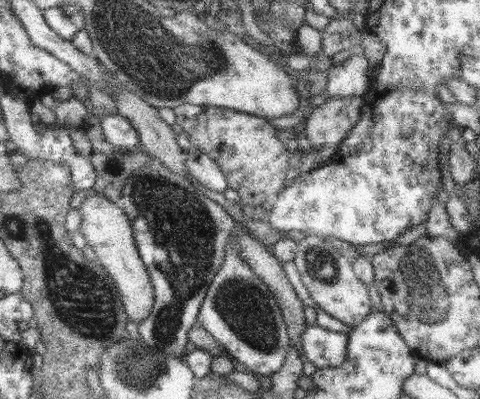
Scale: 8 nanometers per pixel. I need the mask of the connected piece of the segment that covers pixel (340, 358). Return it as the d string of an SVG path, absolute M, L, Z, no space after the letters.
M307 325L302 332L302 347L306 360L321 370L331 370L344 364L348 346L347 334L334 332L319 325Z

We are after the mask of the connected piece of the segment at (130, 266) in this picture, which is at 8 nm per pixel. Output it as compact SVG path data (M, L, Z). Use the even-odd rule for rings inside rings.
M92 189L86 200L80 206L84 214L84 225L81 233L87 243L98 256L98 261L116 280L121 294L124 294L124 304L128 306L128 314L132 321L141 324L152 315L156 306L156 288L151 271L140 254L139 244L135 240L135 226L123 206L108 198L108 195Z

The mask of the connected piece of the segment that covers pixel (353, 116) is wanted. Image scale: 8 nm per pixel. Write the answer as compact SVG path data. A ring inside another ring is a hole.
M329 96L324 104L315 108L304 130L304 135L313 143L313 149L318 152L323 144L340 145L358 122L363 104L360 96Z

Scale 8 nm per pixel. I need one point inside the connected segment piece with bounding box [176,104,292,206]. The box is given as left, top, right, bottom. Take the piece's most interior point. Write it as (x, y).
(246, 147)

